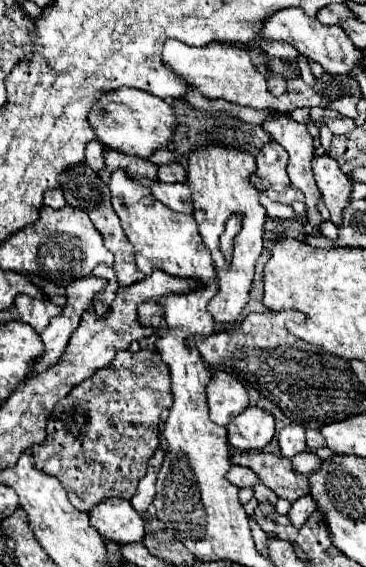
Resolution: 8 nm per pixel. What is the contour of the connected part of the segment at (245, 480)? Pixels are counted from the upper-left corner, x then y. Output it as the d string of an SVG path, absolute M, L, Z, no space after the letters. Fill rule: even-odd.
M231 466L225 478L227 478L233 486L237 486L237 488L253 486L253 484L259 482L259 478L257 478L255 472L251 472L249 468L241 468L241 466Z

